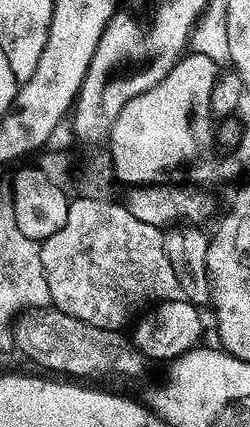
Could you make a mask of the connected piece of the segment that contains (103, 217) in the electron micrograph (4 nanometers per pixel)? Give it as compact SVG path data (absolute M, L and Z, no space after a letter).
M90 196L74 197L69 204L66 223L59 232L40 243L40 254L51 303L56 309L93 327L120 331L148 304L170 299L178 287L165 254L162 229L142 222L131 215L127 206L114 202Z

